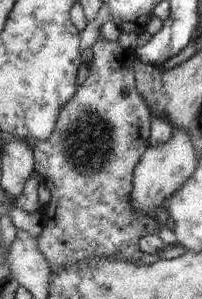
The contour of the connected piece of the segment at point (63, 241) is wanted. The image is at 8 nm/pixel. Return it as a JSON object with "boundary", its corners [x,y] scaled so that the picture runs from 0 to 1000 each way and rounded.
{"boundary":[[[520,104],[485,114],[485,130],[460,144],[450,167],[460,167],[460,194],[450,194],[436,214],[436,254],[406,288],[381,291],[361,328],[342,334],[332,348],[317,348],[287,375],[262,448],[243,455],[233,468],[183,468],[183,465],[124,465],[129,478],[149,488],[168,522],[163,569],[183,575],[193,589],[193,609],[223,612],[223,622],[243,629],[252,642],[252,669],[238,689],[203,702],[208,716],[208,779],[188,789],[188,826],[208,843],[208,853],[233,866],[243,880],[248,903],[272,913],[292,900],[322,893],[401,893],[406,886],[441,886],[446,880],[480,880],[485,870],[520,866],[535,860],[550,866],[599,866],[624,873],[649,873],[658,883],[683,886],[743,886],[777,876],[792,866],[782,849],[743,853],[713,846],[688,833],[688,803],[703,789],[723,783],[787,779],[797,766],[787,746],[767,729],[713,726],[668,712],[644,679],[644,642],[653,639],[653,615],[663,605],[663,562],[688,548],[693,528],[708,512],[743,488],[743,375],[728,351],[708,341],[698,318],[673,298],[673,261],[663,251],[663,227],[653,201],[673,187],[658,174],[634,174],[604,164],[589,137],[545,137],[515,124]]]}

